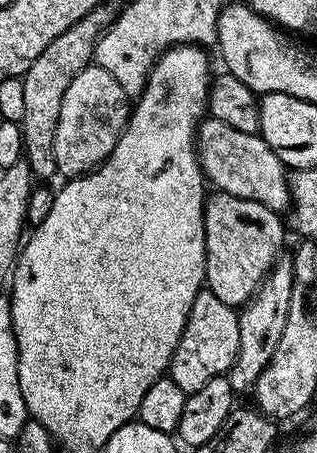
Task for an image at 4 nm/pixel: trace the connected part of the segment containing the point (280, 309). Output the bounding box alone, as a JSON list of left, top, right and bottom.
[227,261,294,393]

